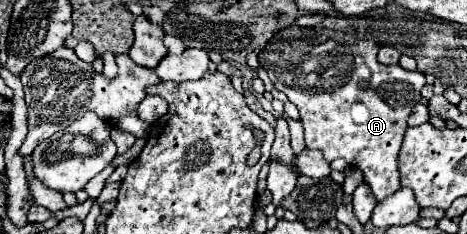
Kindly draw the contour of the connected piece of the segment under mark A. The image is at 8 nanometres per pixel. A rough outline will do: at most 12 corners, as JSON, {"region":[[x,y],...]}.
{"region":[[281,29],[259,53],[309,149],[377,201],[425,75],[343,31]]}

